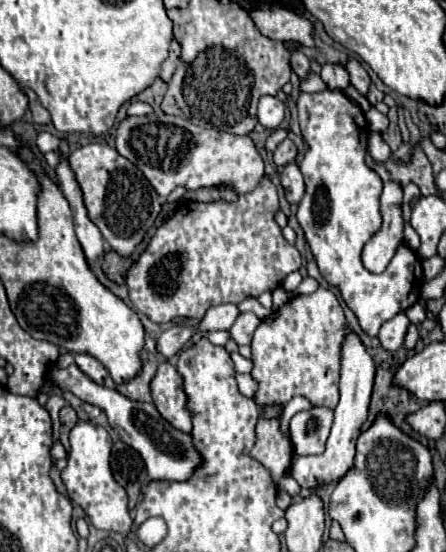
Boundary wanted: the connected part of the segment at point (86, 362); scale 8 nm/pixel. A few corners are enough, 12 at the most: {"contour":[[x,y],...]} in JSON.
{"contour":[[75,354],[77,364],[91,380],[103,384],[105,366],[91,354]]}

